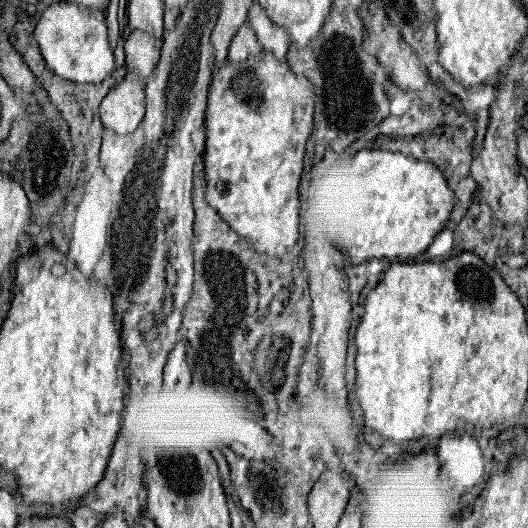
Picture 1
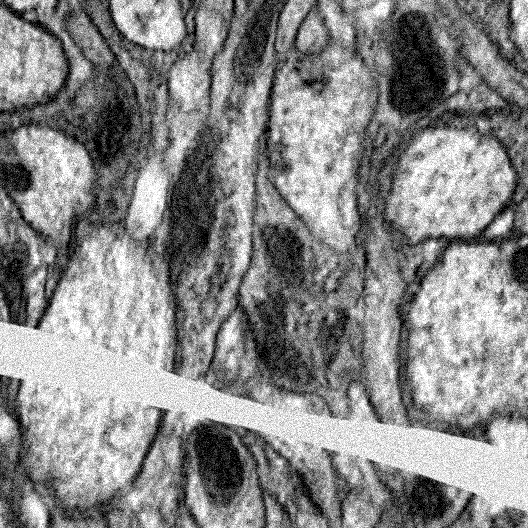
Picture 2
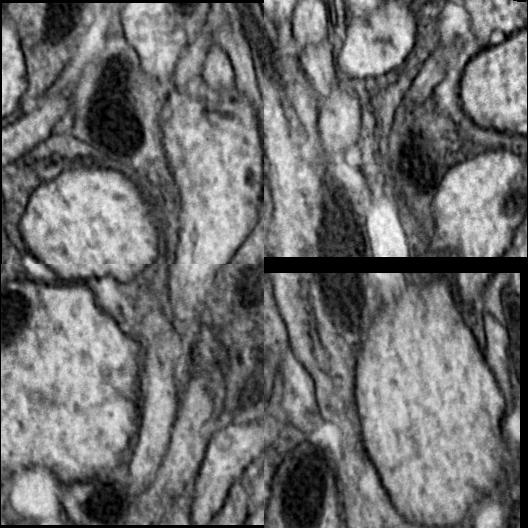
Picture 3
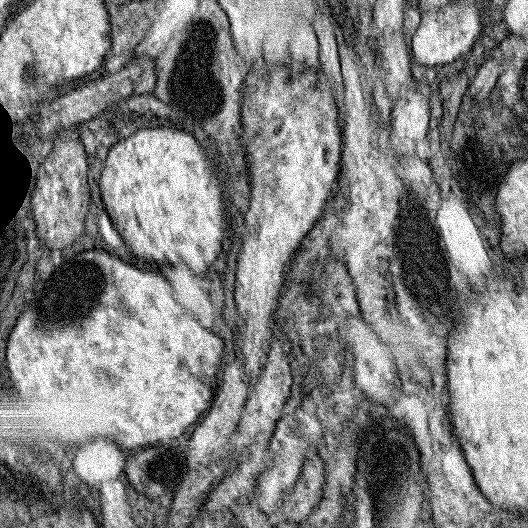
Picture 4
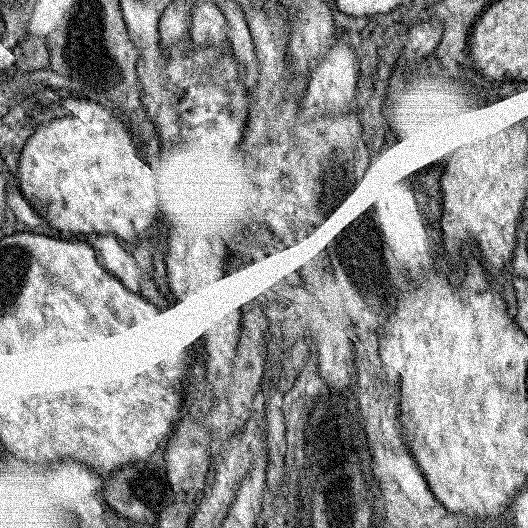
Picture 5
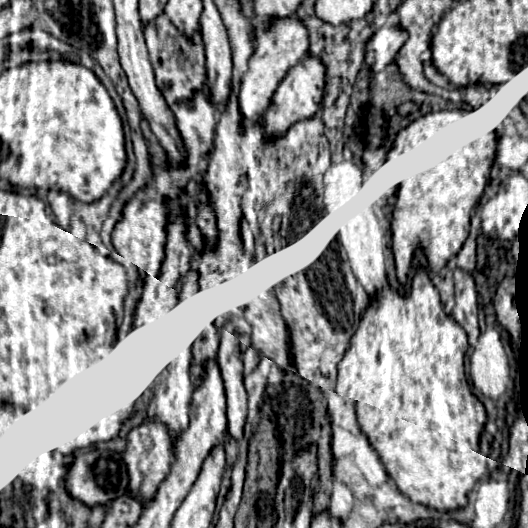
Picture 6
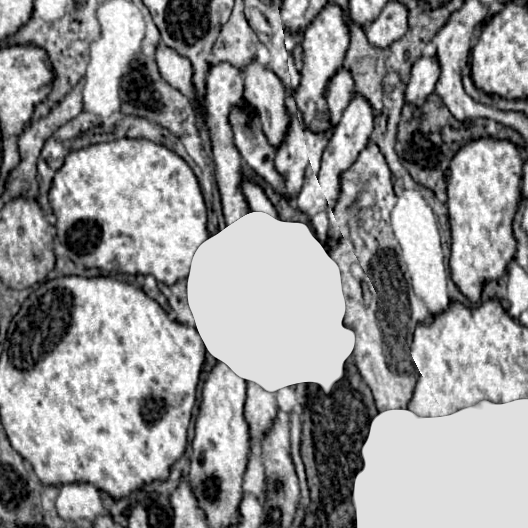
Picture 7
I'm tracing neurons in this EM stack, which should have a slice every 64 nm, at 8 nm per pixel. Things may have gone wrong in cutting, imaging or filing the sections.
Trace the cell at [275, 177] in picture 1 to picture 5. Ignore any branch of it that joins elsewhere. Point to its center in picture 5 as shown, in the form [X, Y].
[206, 84]

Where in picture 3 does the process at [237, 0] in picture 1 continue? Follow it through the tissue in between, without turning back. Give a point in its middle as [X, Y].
[234, 43]

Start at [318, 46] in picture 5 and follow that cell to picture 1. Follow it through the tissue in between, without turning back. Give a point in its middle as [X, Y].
[142, 50]

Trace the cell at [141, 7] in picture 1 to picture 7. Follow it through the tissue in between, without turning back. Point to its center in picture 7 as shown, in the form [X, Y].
[325, 41]

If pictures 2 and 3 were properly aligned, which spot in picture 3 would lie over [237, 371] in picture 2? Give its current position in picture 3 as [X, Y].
[292, 414]

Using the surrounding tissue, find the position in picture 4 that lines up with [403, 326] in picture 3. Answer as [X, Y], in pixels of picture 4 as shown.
[495, 298]

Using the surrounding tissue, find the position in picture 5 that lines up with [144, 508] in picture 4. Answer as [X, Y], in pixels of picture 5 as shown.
[126, 527]

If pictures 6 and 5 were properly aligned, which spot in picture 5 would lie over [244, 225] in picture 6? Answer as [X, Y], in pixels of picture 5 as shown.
[277, 237]

